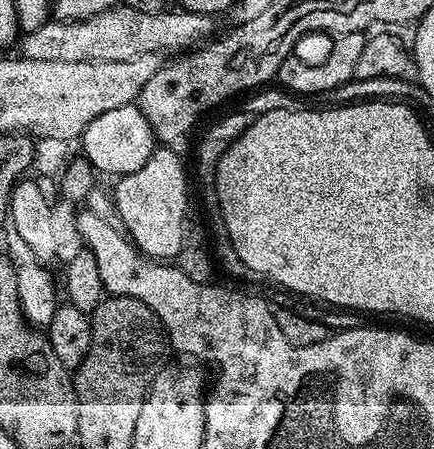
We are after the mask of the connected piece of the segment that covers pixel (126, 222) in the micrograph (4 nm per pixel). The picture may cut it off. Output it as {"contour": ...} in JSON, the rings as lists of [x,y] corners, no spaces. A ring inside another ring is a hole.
{"contour":[[[175,149],[153,150],[150,160],[146,160],[138,172],[121,174],[115,179],[116,191],[112,194],[116,201],[116,214],[120,217],[119,225],[140,254],[152,260],[175,259],[182,248],[184,223],[190,214],[188,178],[184,175],[184,166],[179,156],[172,150]]]}

